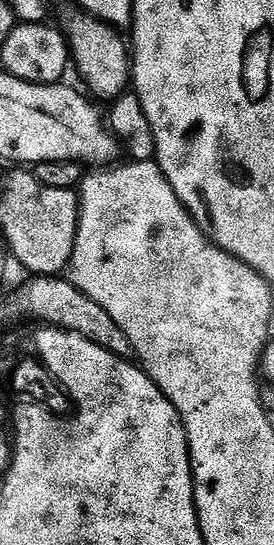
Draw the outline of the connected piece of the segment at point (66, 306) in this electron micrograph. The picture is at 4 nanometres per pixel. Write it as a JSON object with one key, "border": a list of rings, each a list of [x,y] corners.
{"border":[[[40,275],[39,277],[43,283],[35,281],[35,287],[31,287],[31,291],[21,291],[22,295],[29,297],[29,310],[39,311],[38,320],[49,322],[58,328],[76,331],[78,335],[101,345],[101,349],[119,355],[123,359],[132,358],[129,337],[125,337],[121,325],[117,325],[117,321],[113,321],[113,317],[109,317],[109,313],[105,313],[105,309],[101,309],[101,305],[97,305],[93,297],[81,293],[81,289],[77,289],[77,285],[73,285],[66,277],[61,277],[58,283],[55,283],[55,280],[60,277],[57,275]]]}

